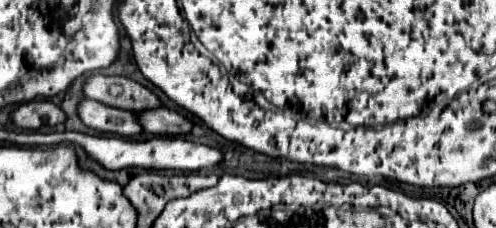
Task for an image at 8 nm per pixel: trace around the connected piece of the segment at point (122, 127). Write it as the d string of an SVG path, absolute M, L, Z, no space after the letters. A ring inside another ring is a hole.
M81 100L77 104L77 114L85 126L97 132L115 132L119 136L135 136L141 132L141 126L135 122L135 114L95 100Z

